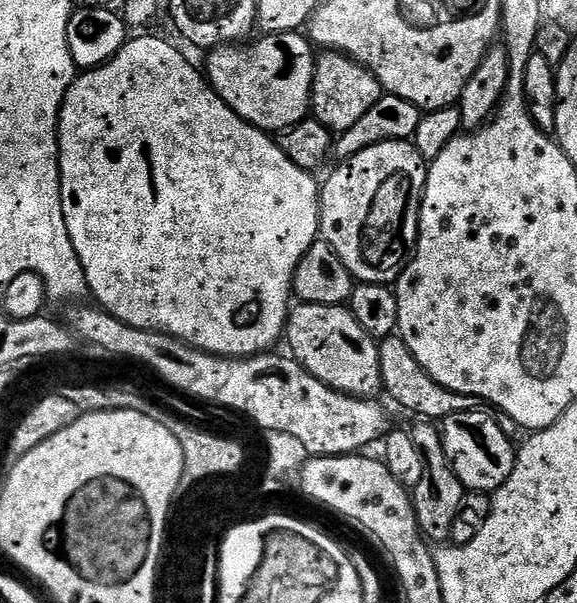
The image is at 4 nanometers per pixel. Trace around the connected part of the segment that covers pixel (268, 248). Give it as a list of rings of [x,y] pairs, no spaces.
[[[143,33],[140,39],[128,38],[124,47],[113,56],[107,63],[102,63],[100,67],[93,67],[76,74],[71,82],[71,87],[65,93],[65,101],[61,105],[59,114],[59,176],[61,177],[61,201],[63,202],[63,212],[65,213],[65,225],[69,229],[69,237],[73,241],[73,249],[85,269],[85,277],[90,294],[96,295],[98,306],[104,311],[115,315],[122,323],[128,323],[134,327],[140,327],[145,331],[166,332],[177,339],[188,339],[195,343],[203,343],[204,349],[216,351],[217,353],[234,353],[234,355],[261,355],[272,350],[275,342],[282,340],[285,335],[287,316],[293,306],[293,288],[295,285],[295,270],[297,265],[309,253],[309,249],[320,238],[319,234],[319,192],[321,190],[320,180],[315,180],[316,176],[312,172],[301,169],[281,153],[278,142],[268,132],[260,131],[251,123],[244,121],[238,113],[231,108],[227,102],[219,96],[207,82],[204,72],[200,68],[189,65],[182,53],[175,48],[174,42],[166,43],[163,39],[158,39],[155,35]]]

